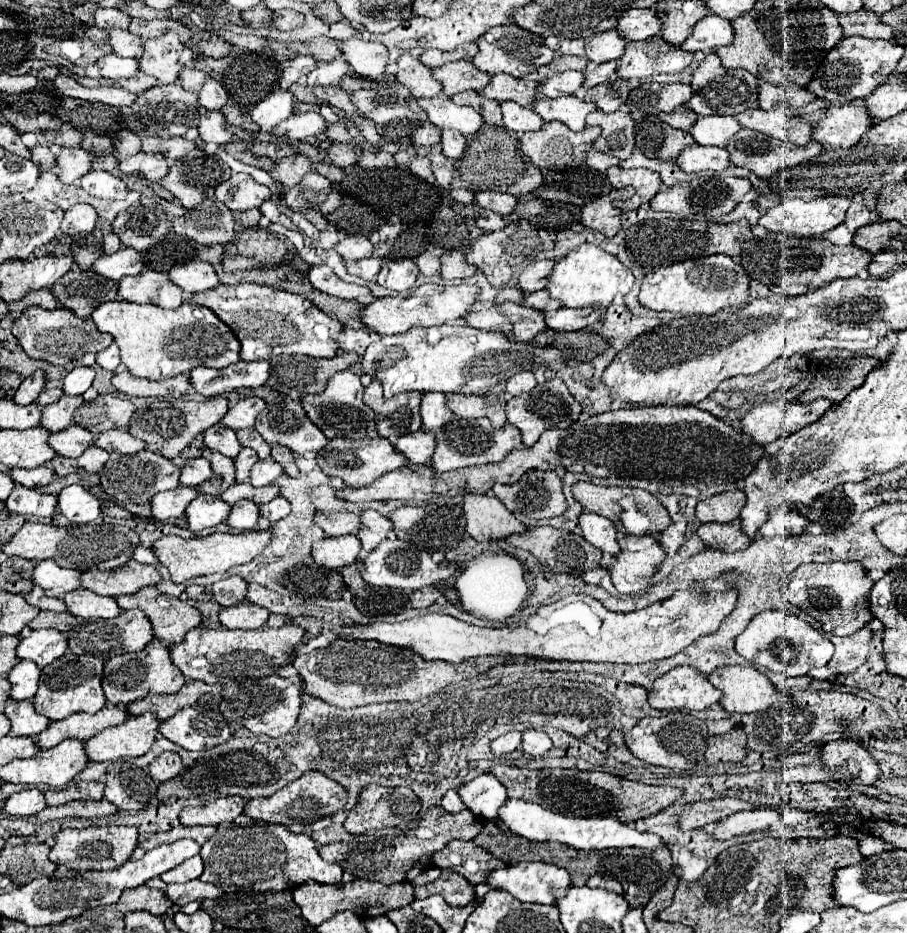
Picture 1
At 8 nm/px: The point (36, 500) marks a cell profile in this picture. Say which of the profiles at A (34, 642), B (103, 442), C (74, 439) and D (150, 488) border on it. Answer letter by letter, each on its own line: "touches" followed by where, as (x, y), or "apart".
A: apart
B: apart
C: apart
D: apart

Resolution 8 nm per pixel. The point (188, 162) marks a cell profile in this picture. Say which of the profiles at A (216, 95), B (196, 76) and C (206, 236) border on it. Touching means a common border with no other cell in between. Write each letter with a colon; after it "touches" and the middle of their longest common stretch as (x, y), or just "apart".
A: apart
B: apart
C: touches (199, 203)

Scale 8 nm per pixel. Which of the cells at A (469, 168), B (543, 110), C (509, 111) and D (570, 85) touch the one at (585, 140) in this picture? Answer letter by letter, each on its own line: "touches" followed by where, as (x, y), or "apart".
A: touches (529, 160)
B: touches (565, 125)
C: touches (535, 130)
D: apart

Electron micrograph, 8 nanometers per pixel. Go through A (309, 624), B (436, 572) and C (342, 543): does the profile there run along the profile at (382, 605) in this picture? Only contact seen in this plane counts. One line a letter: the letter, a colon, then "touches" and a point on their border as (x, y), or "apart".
A: apart
B: touches (364, 579)
C: touches (350, 564)

